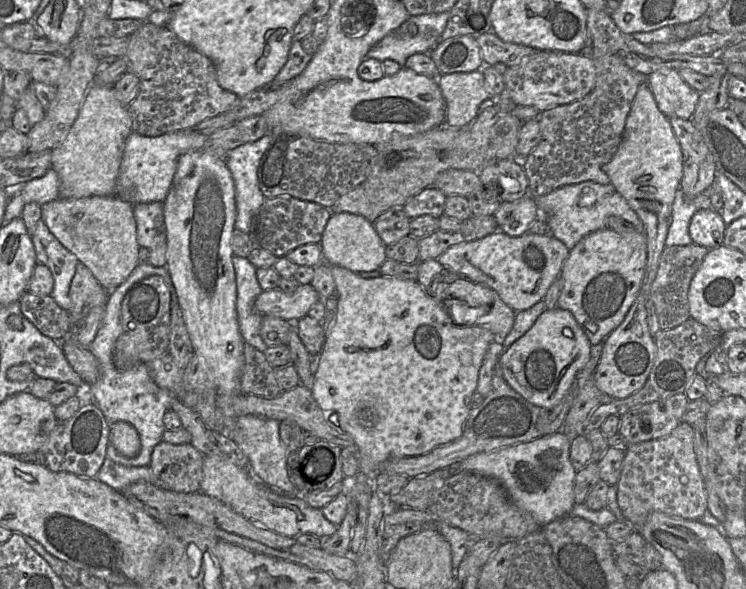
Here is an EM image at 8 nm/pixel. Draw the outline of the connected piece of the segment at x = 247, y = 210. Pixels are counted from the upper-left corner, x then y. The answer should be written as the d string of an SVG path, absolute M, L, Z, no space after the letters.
M267 133L257 141L228 151L224 158L235 185L237 216L234 227L248 235L253 218L266 200L259 186L258 167L270 142L271 136Z

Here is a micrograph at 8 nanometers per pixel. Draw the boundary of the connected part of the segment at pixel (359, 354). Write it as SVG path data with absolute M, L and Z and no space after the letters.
M330 266L338 294L335 323L327 335L321 353L317 357L317 370L310 389L313 398L323 411L328 422L341 433L350 436L357 448L359 472L375 479L381 472L382 464L394 458L412 457L431 452L436 447L451 443L461 437L471 409L473 394L477 391L479 371L489 345L495 335L479 326L461 326L453 322L448 312L433 297L428 295L417 280L400 279L392 276L379 276L365 279L360 274L340 266Z

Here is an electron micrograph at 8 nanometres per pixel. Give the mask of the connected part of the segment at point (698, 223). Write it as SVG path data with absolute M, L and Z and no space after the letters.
M713 208L697 210L689 223L689 235L693 243L713 249L724 242L726 231L720 211Z

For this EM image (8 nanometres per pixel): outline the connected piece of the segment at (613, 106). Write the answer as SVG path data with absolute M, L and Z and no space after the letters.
M586 8L586 37L581 55L594 61L596 81L592 91L585 97L569 104L558 105L539 113L541 139L537 146L523 159L523 170L528 180L528 195L533 199L549 194L568 184L593 181L602 185L610 183L604 166L618 149L624 133L626 118L644 74L630 69L617 51L623 34L606 10Z

